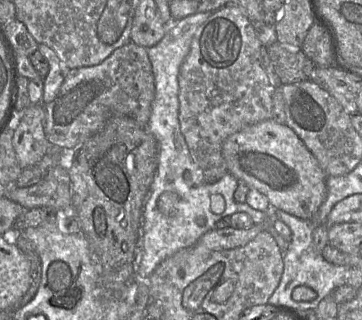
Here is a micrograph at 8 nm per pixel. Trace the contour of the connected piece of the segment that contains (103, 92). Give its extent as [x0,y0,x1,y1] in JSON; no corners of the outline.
[43,41,155,149]

